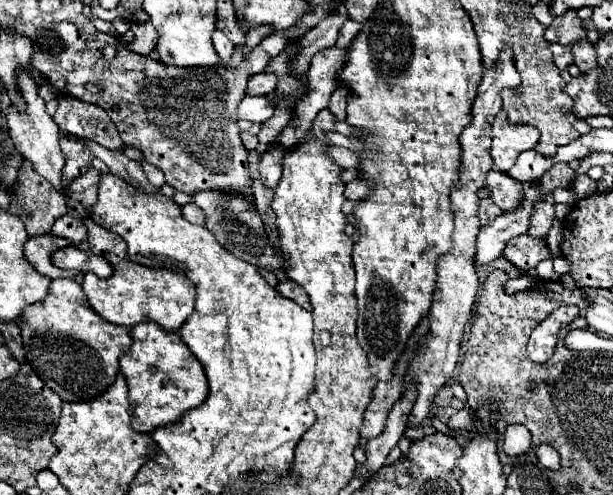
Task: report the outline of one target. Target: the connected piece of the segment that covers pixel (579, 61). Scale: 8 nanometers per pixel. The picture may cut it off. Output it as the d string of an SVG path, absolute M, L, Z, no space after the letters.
M580 41L572 47L574 53L574 61L580 67L580 71L588 73L592 71L592 67L596 67L596 49L588 43L588 41Z

